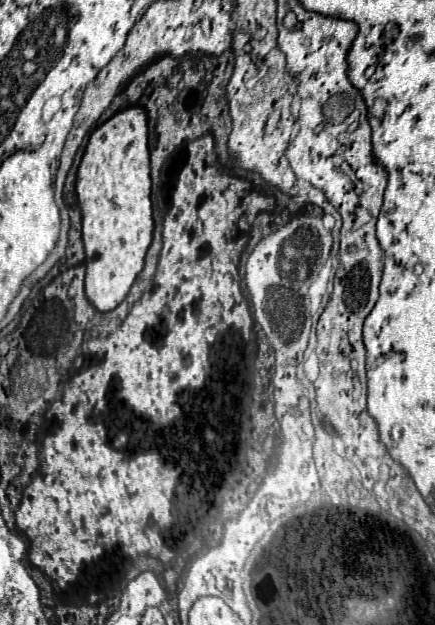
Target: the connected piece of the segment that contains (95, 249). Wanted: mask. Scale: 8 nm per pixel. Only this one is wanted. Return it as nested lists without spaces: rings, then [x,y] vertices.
[[[127,108],[91,134],[77,170],[77,196],[83,212],[87,298],[93,306],[119,306],[143,270],[155,228],[143,108]]]

